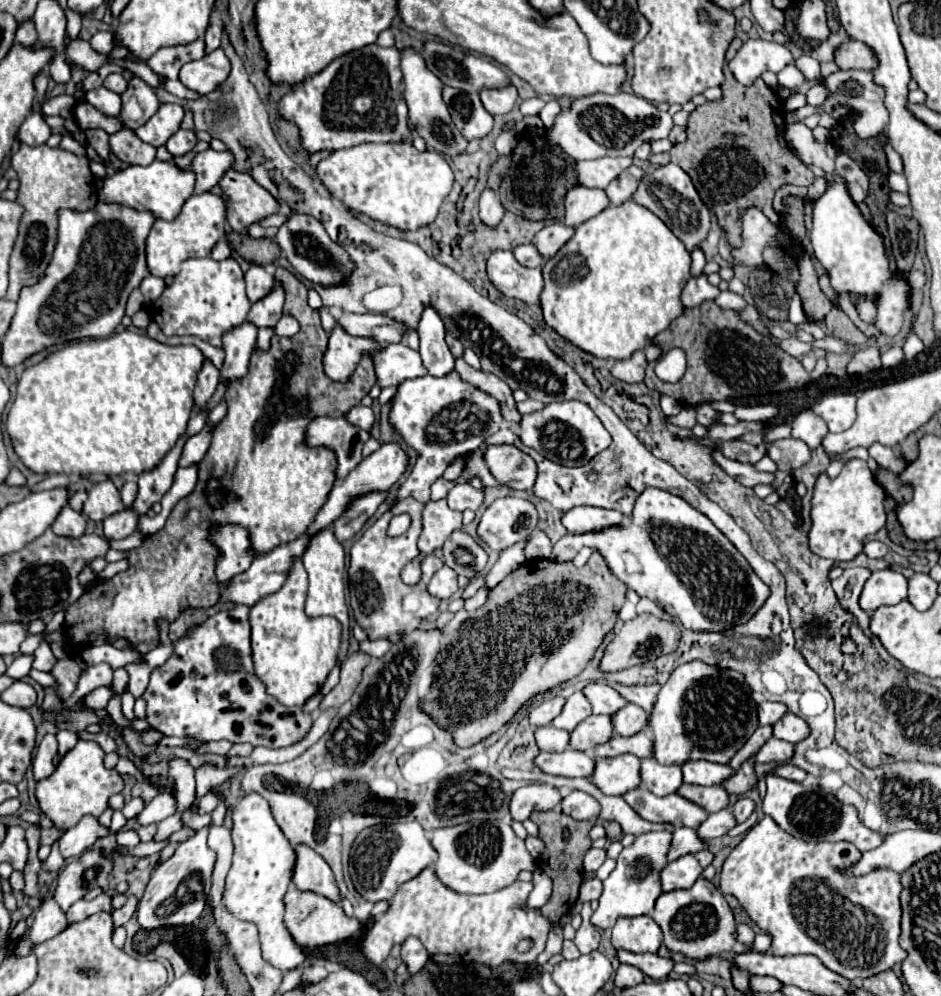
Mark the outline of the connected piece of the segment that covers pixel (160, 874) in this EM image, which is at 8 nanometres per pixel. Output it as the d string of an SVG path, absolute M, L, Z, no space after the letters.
M204 827L184 841L170 859L160 863L152 873L146 891L138 903L138 923L144 929L158 929L168 925L190 925L200 917L206 907L206 897L212 887L212 869L216 863L216 853L206 845L206 835L210 830Z

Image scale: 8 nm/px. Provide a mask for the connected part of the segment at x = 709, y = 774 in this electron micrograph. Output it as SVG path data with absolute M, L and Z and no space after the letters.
M686 761L682 767L684 783L694 785L720 785L726 777L734 773L728 765L716 765L712 761Z

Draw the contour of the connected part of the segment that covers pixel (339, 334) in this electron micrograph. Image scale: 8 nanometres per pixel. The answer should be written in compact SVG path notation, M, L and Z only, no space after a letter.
M336 325L328 335L328 347L322 357L324 373L338 383L346 383L352 379L360 359L364 355L374 357L376 353L384 351L382 345L370 337L356 337L350 335L344 327Z

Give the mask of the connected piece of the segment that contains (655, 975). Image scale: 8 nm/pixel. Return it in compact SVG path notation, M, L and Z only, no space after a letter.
M618 951L618 961L626 963L626 965L634 965L638 967L644 975L652 977L652 979L662 979L668 977L672 973L674 961L660 957L656 953L642 953L642 955L634 955L630 951Z

